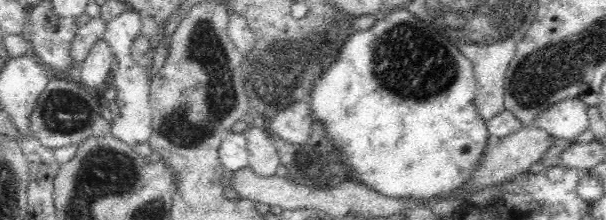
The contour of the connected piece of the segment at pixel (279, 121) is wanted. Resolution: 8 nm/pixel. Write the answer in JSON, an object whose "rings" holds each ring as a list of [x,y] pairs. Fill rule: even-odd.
{"rings":[[[296,101],[282,110],[269,121],[270,133],[295,144],[306,143],[314,121],[309,101]]]}

